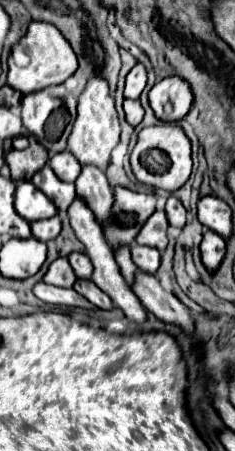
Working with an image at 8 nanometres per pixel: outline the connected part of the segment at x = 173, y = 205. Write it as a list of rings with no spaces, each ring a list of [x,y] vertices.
[[[171,196],[171,198],[167,200],[167,208],[165,208],[165,212],[167,212],[167,220],[169,220],[171,226],[179,226],[179,228],[185,226],[187,210],[185,210],[185,206],[181,204],[181,200],[177,200],[177,198]]]

